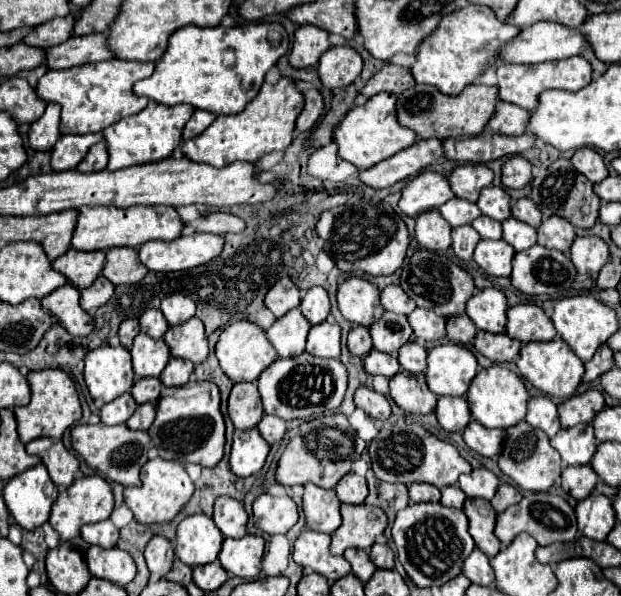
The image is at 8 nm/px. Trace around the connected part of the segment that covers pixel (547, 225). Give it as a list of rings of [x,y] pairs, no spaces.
[[[557,215],[545,219],[537,231],[539,231],[537,243],[541,243],[543,247],[549,247],[549,249],[563,251],[563,253],[567,253],[571,249],[571,243],[575,239],[575,227]]]

